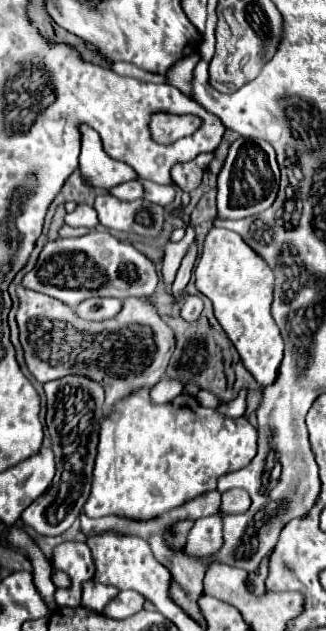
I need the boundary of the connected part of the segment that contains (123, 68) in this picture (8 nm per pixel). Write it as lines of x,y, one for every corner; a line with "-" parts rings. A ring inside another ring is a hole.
112,63
112,71
118,75
126,75
126,77
136,77
142,81
152,81
152,83
166,83
166,75
156,75
156,73
148,73
142,71
130,63

